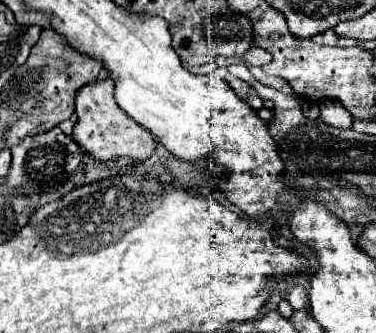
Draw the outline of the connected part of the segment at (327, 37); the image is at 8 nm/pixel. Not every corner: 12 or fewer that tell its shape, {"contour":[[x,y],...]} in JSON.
{"contour":[[327,29],[315,37],[321,45],[357,45],[355,39],[341,39],[333,29]]}

